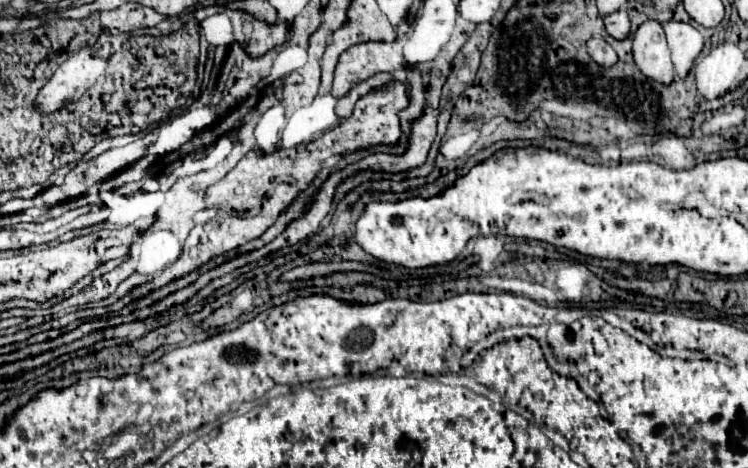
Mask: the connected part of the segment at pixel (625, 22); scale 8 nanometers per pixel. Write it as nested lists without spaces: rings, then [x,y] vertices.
[[[619,9],[611,15],[607,15],[605,19],[605,27],[607,27],[607,33],[615,39],[627,39],[629,35],[629,17],[627,17],[627,11],[625,9]]]

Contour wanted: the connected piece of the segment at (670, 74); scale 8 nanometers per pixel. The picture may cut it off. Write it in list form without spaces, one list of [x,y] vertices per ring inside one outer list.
[[[645,21],[633,35],[633,57],[649,79],[669,85],[675,79],[671,53],[665,41],[665,33],[661,23],[657,21]]]

